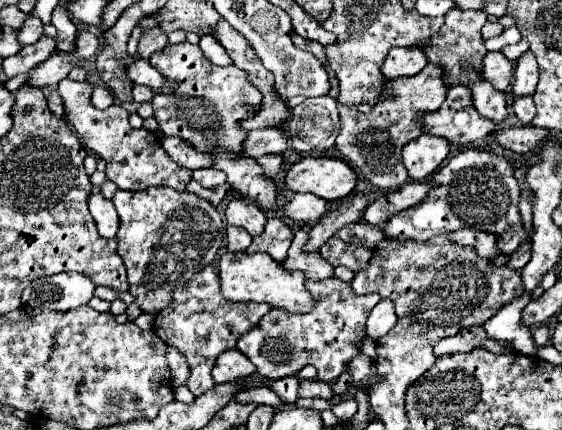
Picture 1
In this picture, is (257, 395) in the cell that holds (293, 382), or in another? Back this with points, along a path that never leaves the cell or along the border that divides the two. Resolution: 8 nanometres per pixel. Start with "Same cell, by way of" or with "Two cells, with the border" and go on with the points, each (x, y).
Two cells, with the border (270, 386), (270, 388), (275, 393), (277, 393), (277, 395), (281, 397), (283, 401), (288, 402), (288, 404)

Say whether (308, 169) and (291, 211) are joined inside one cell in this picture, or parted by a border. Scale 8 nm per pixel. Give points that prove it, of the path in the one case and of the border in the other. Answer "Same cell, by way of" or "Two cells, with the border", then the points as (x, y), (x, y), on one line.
Two cells, with the border (292, 192), (314, 193), (317, 197), (322, 197), (323, 199), (325, 199), (325, 201), (328, 201), (330, 204)

